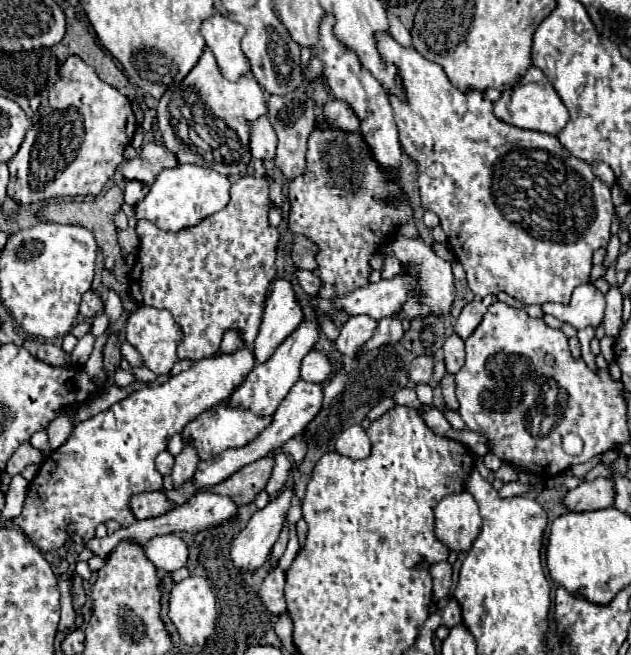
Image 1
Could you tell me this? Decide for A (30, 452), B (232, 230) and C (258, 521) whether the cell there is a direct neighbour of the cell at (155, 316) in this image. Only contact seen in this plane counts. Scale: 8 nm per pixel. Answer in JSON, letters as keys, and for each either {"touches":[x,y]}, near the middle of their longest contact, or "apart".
{"A":"apart","B":{"touches":[173,320]},"C":"apart"}

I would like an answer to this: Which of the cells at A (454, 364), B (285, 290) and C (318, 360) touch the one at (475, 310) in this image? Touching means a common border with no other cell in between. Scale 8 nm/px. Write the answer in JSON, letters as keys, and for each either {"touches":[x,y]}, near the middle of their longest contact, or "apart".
{"A":{"touches":[459,336]},"B":"apart","C":"apart"}

